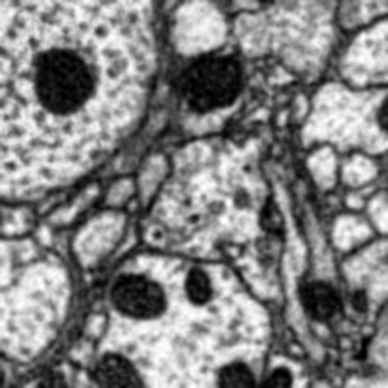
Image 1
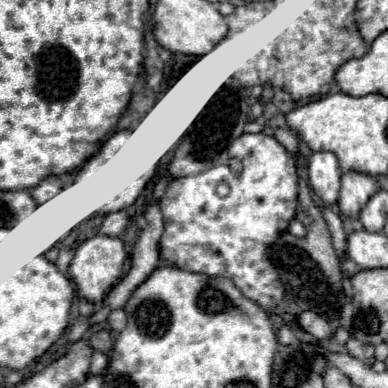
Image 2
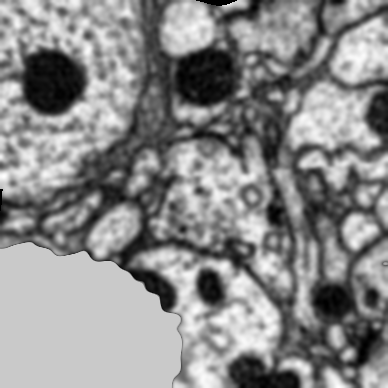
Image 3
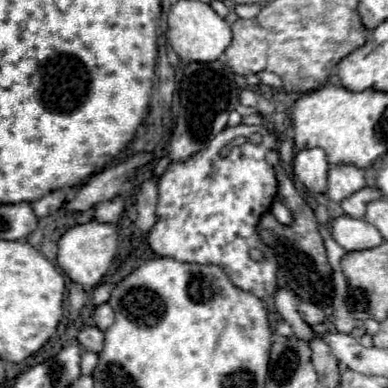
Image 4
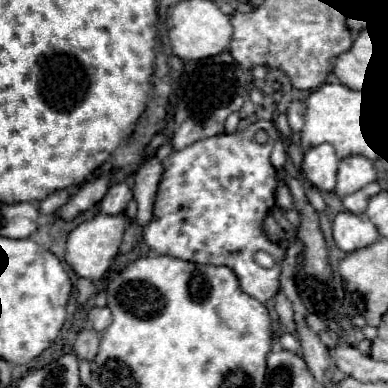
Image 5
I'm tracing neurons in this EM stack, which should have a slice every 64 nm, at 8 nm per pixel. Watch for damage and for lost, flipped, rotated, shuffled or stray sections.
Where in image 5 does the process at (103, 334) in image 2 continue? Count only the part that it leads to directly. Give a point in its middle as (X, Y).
(86, 347)

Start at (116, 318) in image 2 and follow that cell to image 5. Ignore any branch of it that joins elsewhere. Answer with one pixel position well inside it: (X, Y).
(101, 318)

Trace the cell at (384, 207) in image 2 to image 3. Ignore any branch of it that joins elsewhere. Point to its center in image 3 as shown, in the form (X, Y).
(364, 193)

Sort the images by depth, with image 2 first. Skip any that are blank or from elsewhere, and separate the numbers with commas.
2, 4, 5, 1, 3

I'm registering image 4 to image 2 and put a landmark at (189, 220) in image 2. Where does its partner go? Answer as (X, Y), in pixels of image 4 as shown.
(180, 211)

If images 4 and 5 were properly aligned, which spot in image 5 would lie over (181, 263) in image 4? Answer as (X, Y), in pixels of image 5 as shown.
(183, 264)

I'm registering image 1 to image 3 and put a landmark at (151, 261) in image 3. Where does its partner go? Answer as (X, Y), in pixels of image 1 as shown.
(140, 262)

